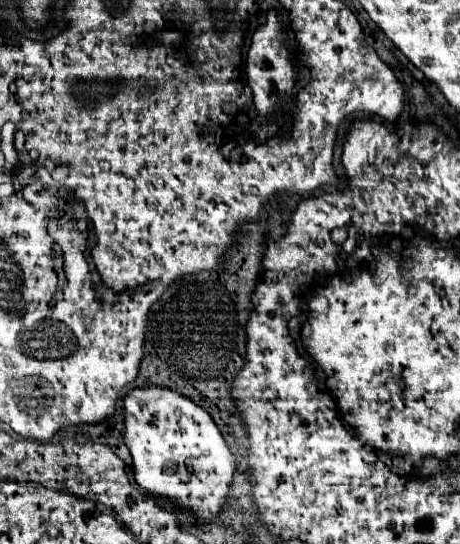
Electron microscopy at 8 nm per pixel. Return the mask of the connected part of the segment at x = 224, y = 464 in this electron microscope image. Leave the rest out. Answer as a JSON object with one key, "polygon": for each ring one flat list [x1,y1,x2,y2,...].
{"polygon":[[146,387,134,389,124,397,124,423,126,423,126,445,132,455,132,469,136,483,160,497,170,499,182,511,190,513,194,521,218,519,224,511,228,493,232,489,232,477,236,473,236,459,228,449,222,433,218,431,212,417,188,397,174,393,172,389]]}

